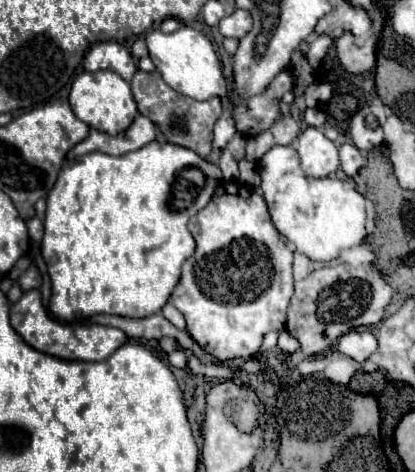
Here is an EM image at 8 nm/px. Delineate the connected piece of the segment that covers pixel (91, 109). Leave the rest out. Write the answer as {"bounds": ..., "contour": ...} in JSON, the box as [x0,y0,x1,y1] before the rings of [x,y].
{"bounds":[70,71,138,137],"contour":[[[84,71],[82,75],[78,75],[70,89],[70,105],[80,121],[90,125],[92,129],[110,133],[112,137],[118,135],[122,129],[128,129],[130,121],[138,117],[138,109],[130,85],[118,73],[112,71],[96,71],[96,73]]]}

